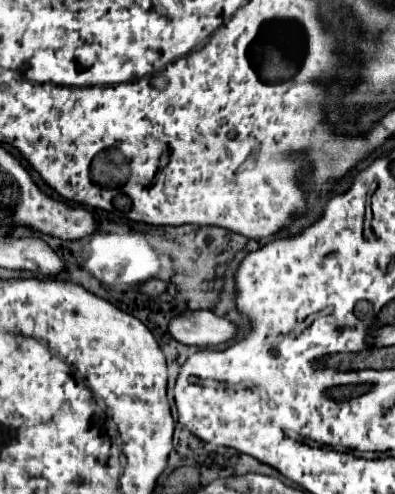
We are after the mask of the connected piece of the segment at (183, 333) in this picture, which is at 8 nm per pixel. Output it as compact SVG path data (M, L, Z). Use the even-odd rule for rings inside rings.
M182 311L178 317L172 317L168 323L170 335L184 345L208 347L216 343L230 341L236 333L236 327L216 317L212 311Z

